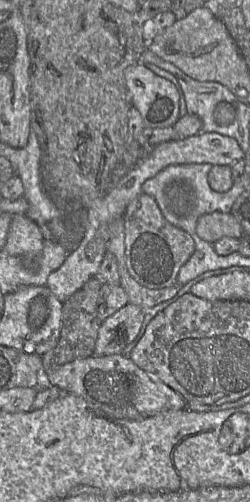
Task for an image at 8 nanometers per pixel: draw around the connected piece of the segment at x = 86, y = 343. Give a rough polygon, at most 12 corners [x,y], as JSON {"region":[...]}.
{"region":[[91,278],[62,303],[59,340],[42,378],[93,355],[103,322]]}

